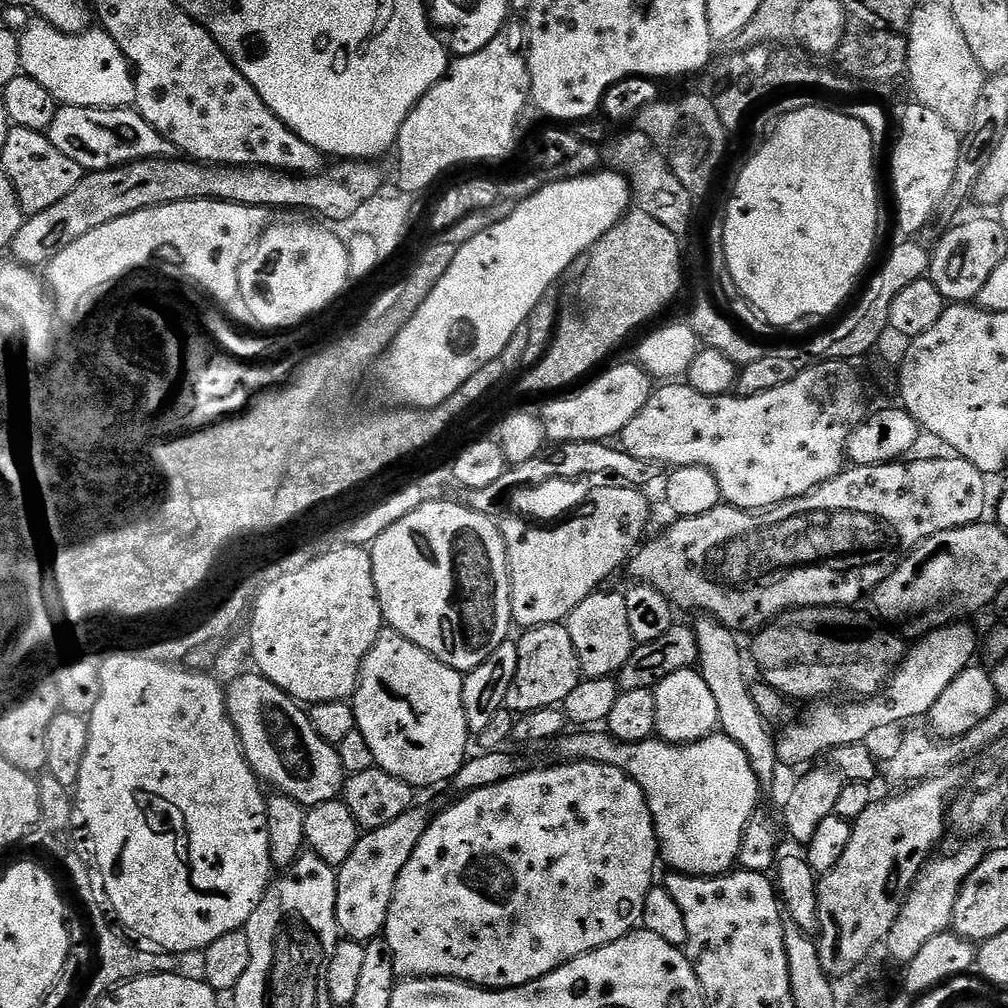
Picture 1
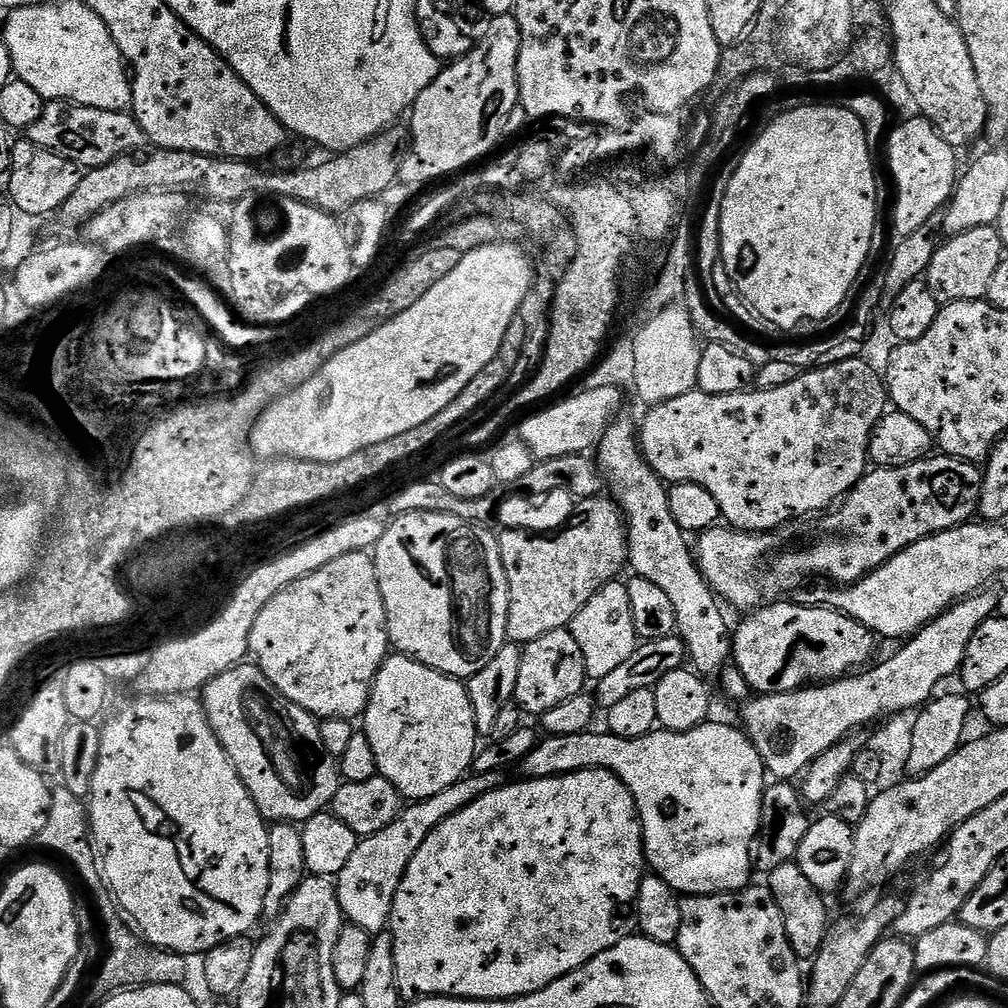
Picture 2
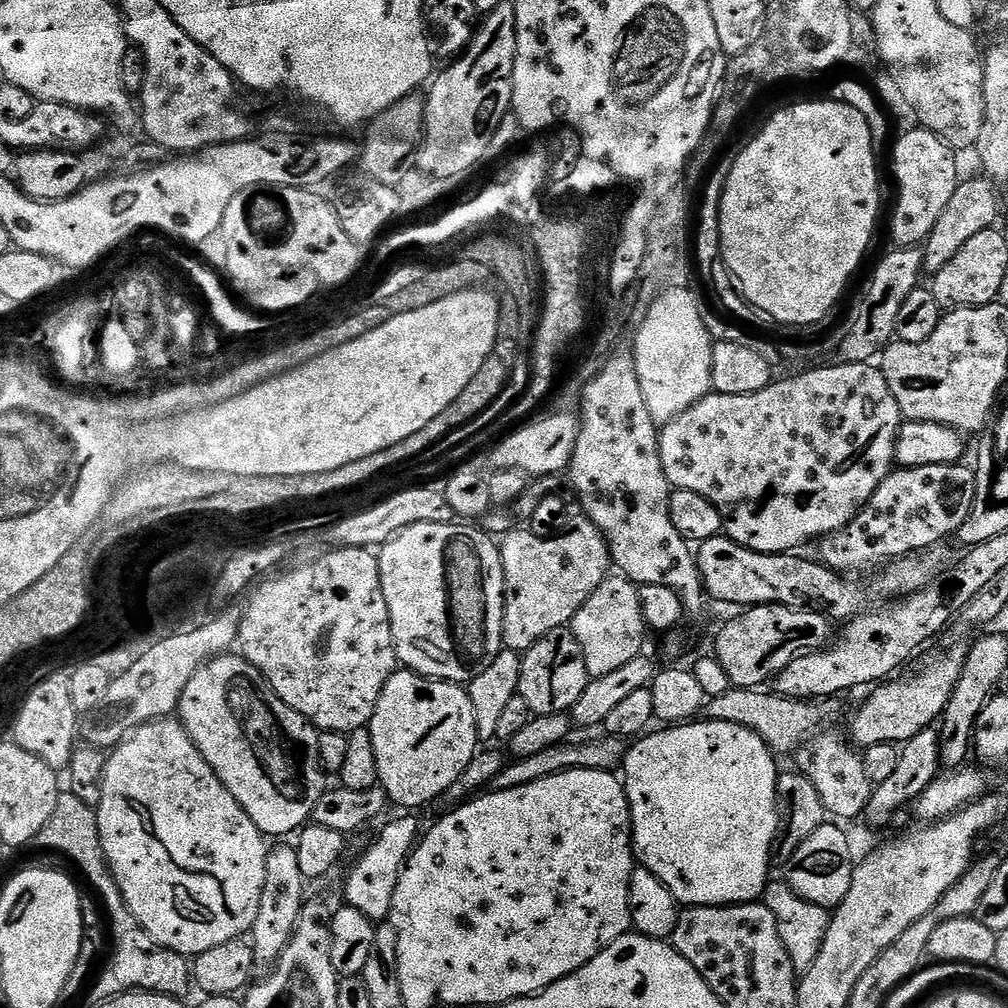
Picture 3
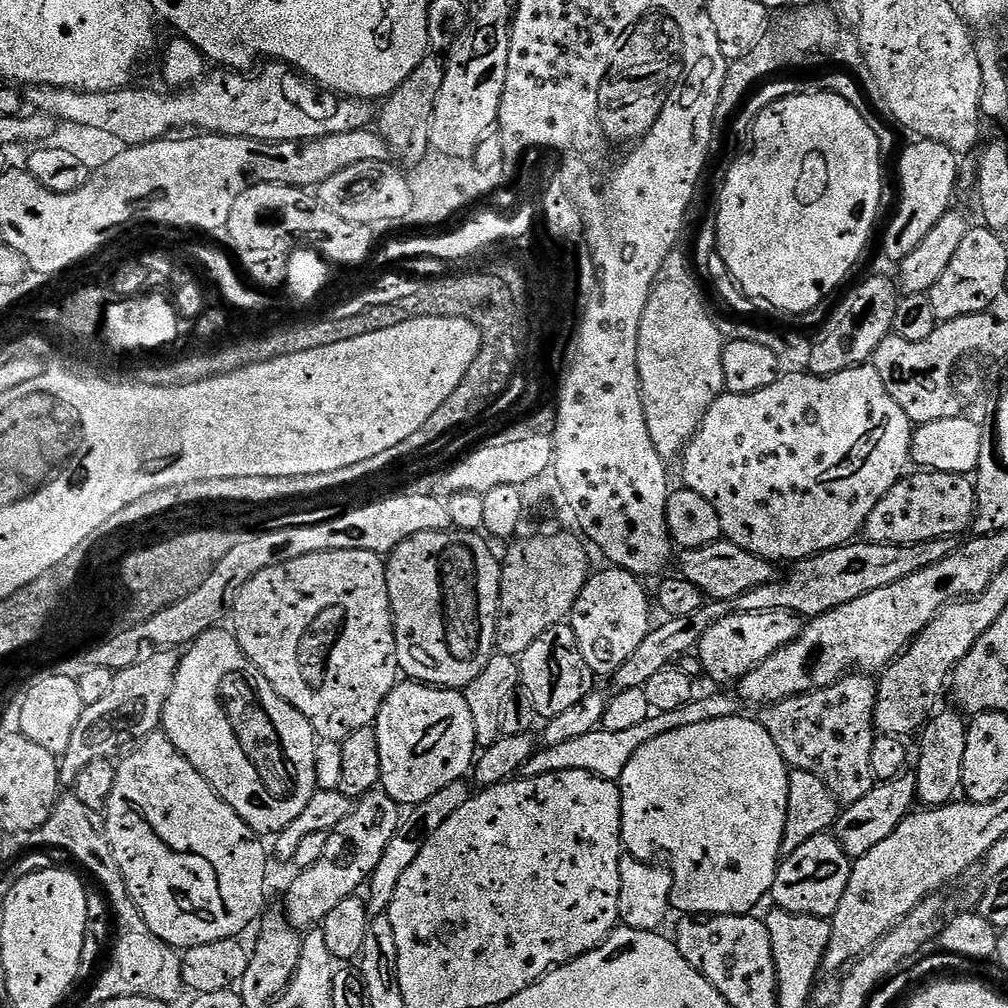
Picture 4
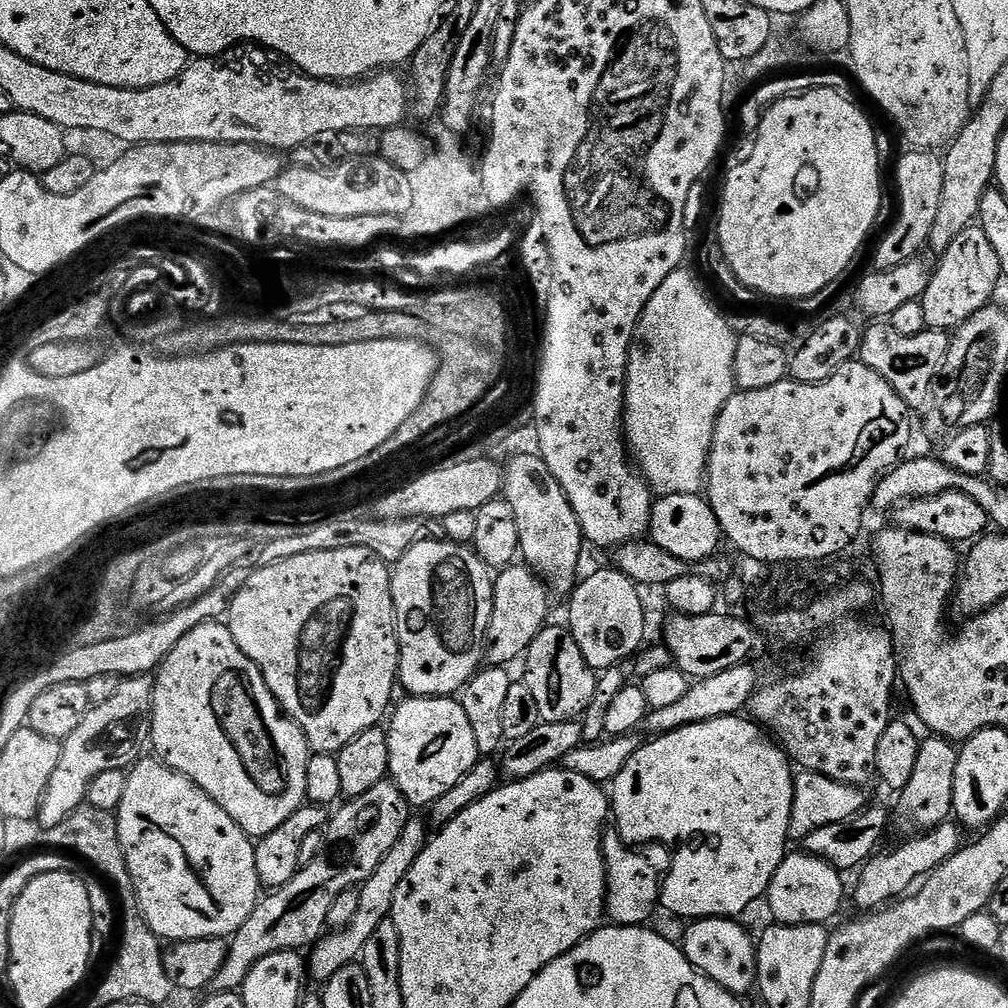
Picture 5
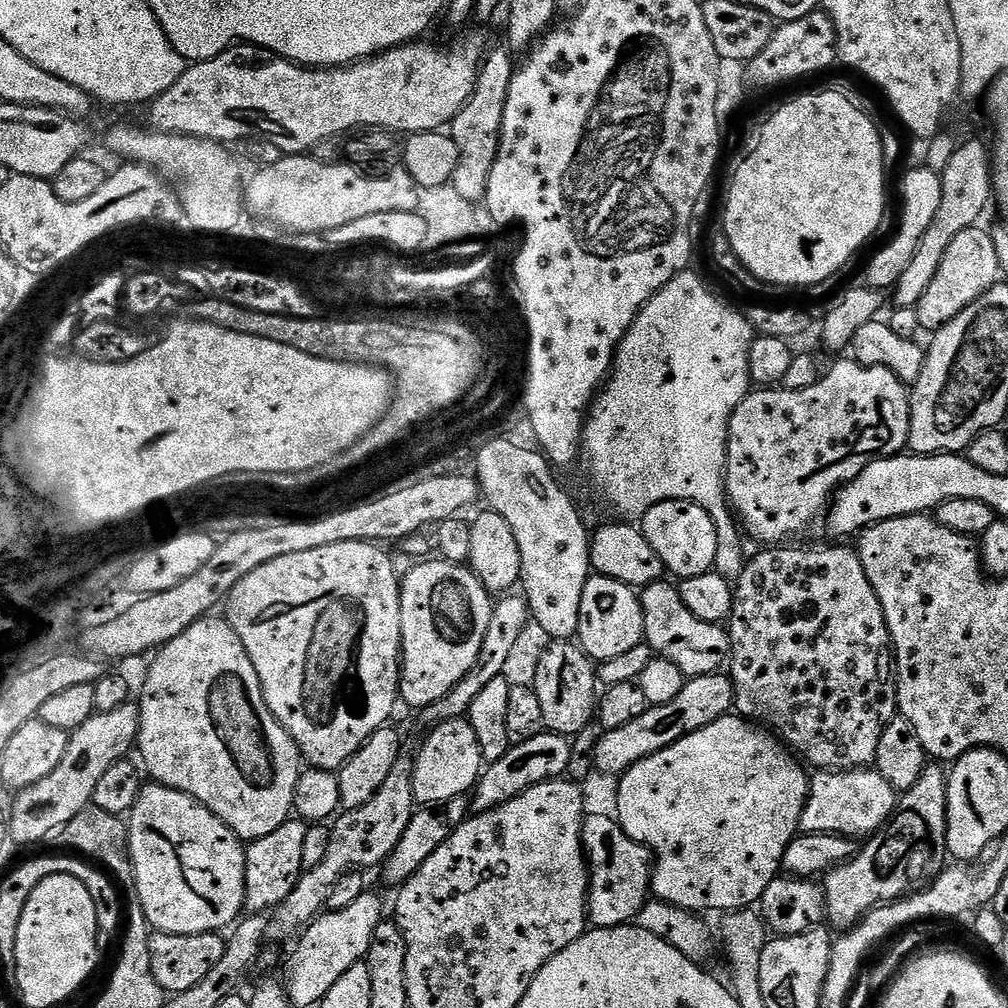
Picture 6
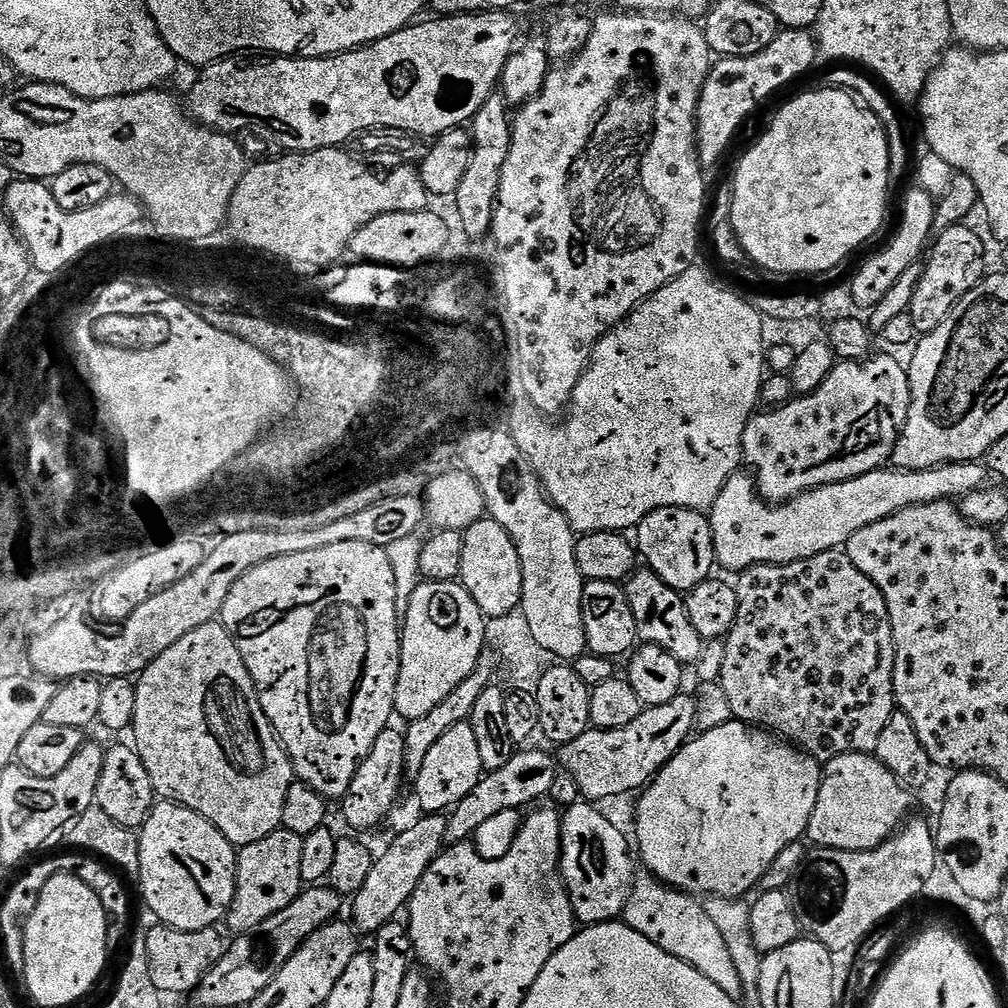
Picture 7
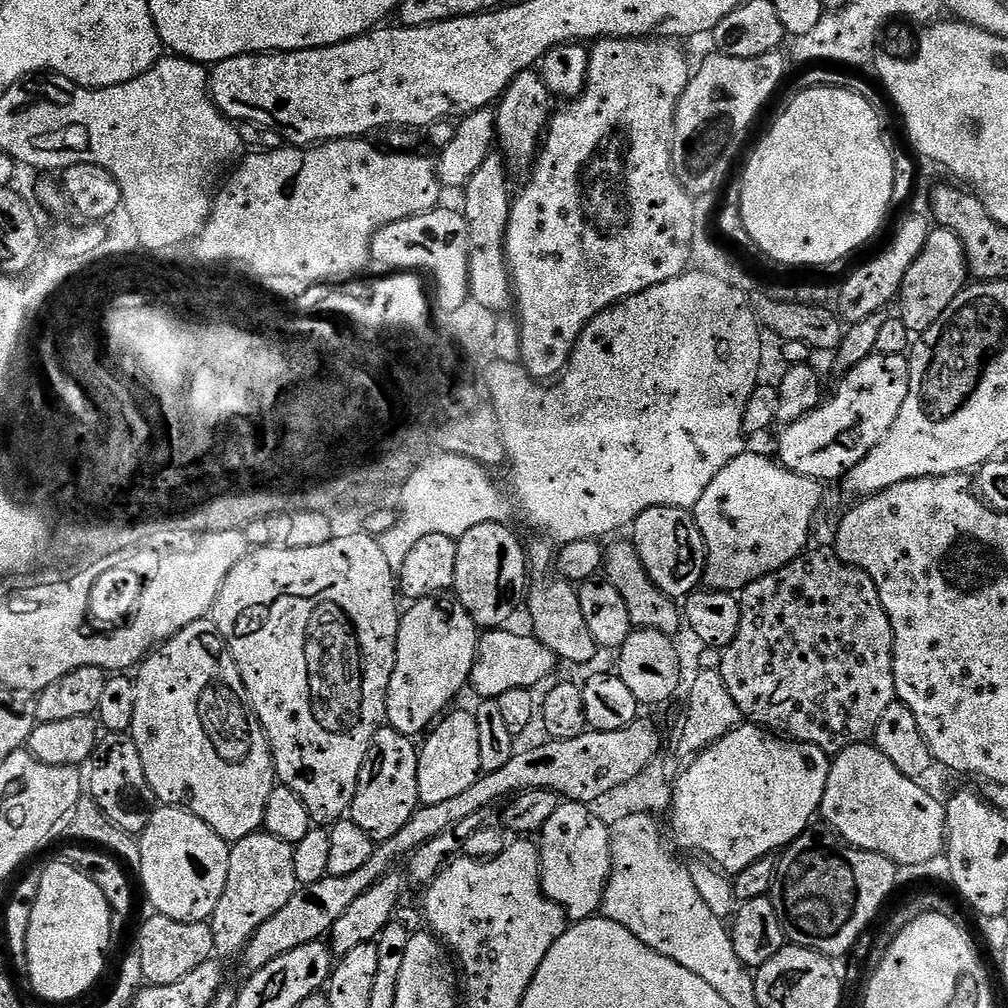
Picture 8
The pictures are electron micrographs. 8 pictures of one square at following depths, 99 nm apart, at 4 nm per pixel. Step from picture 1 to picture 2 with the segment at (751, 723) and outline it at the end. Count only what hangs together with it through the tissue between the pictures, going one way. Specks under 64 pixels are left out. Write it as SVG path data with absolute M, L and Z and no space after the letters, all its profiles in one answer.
M613 419L601 438L598 467L607 481L607 491L612 491L609 492L611 499L624 513L624 523L628 525L628 564L635 575L666 590L670 602L674 602L676 630L688 648L691 667L705 678L715 677L732 659L732 632L724 617L725 609L700 573L689 537L678 526L678 522L674 522L674 514L670 514L665 481L656 475L640 451L637 421L622 419Z

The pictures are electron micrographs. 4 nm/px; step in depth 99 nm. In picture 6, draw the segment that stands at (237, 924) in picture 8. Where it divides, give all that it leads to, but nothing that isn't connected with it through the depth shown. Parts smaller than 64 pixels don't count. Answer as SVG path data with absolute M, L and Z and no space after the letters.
M290 818L274 834L251 841L246 848L246 894L244 907L252 914L268 914L282 903L294 890L305 871L302 862L304 845L309 825L299 818Z

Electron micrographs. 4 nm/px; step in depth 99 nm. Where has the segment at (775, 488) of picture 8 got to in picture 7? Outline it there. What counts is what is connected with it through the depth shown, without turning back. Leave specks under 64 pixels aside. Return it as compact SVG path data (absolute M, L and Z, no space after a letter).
M980 462L940 464L936 468L917 472L885 466L875 468L872 472L862 474L858 478L850 478L846 482L811 488L809 492L801 492L793 500L769 502L760 495L755 479L747 471L737 470L726 482L726 486L722 486L722 494L718 494L711 512L707 513L708 524L712 527L716 564L719 567L729 568L733 574L739 574L756 564L789 564L814 558L814 554L835 552L843 549L848 539L858 530L862 530L862 526L870 526L882 518L893 516L898 510L915 504L929 504L938 500L955 501L961 496L985 487L984 476L986 477L986 468Z

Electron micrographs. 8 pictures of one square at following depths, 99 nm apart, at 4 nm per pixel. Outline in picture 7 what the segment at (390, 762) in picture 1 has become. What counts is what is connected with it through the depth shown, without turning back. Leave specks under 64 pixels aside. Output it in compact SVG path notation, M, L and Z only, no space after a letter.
M465 722L446 730L434 746L430 746L430 754L426 754L426 762L422 762L422 770L414 778L416 784L416 800L428 814L444 814L456 807L474 786L478 786L480 777L485 771L482 758L478 758L478 741L474 739L471 723Z

